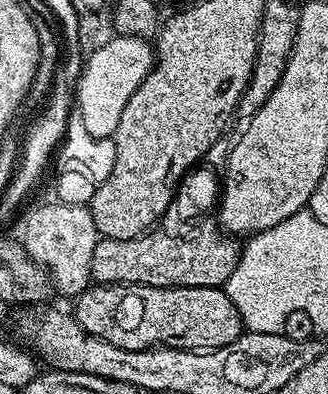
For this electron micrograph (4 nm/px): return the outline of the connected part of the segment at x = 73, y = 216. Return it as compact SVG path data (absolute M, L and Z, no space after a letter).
M44 203L36 207L24 219L22 242L26 253L35 263L48 268L53 288L69 297L80 295L93 282L90 257L98 238L94 217L87 206L79 203Z

